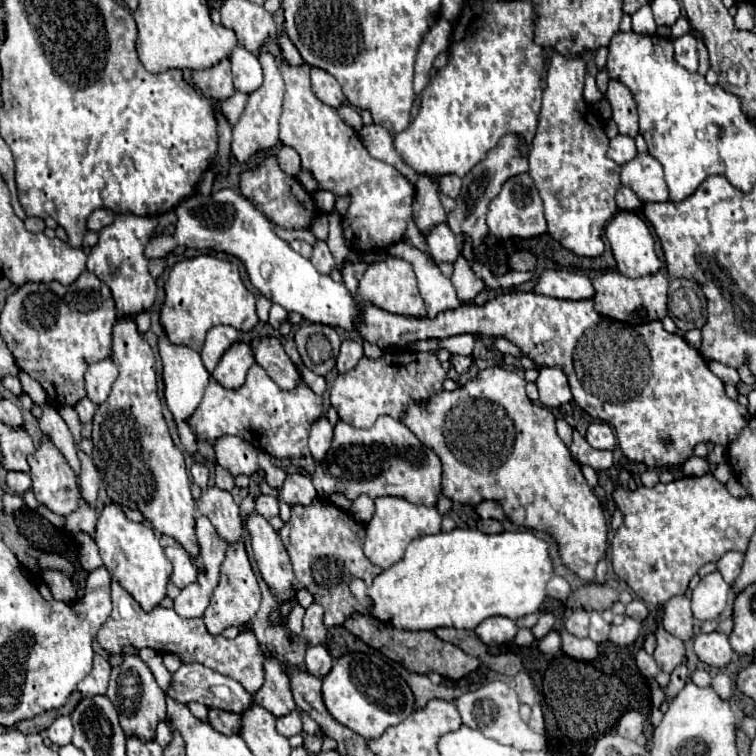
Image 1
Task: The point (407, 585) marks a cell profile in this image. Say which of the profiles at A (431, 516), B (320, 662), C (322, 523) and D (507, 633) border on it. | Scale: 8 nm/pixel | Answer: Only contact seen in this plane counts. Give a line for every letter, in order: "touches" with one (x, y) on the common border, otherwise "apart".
A: touches (407, 548)
B: apart
C: touches (363, 581)
D: touches (493, 616)

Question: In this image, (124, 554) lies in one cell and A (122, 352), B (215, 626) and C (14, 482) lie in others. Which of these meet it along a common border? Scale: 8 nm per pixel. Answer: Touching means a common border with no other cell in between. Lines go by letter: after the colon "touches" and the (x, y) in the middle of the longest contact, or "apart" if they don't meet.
A: touches (152, 527)
B: apart
C: apart

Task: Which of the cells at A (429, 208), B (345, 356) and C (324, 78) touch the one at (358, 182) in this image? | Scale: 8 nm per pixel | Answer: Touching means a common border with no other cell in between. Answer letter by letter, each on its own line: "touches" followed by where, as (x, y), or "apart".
A: touches (413, 200)
B: apart
C: touches (315, 94)

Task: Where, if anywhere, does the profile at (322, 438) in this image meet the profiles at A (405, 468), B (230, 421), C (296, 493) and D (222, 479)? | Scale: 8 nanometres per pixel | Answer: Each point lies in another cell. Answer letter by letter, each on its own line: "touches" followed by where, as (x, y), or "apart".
A: touches (331, 445)
B: touches (308, 436)
C: apart
D: apart

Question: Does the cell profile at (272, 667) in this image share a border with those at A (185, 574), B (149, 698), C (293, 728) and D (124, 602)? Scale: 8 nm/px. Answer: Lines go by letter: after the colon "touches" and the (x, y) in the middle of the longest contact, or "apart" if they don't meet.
A: apart
B: apart
C: touches (286, 714)
D: touches (264, 677)

